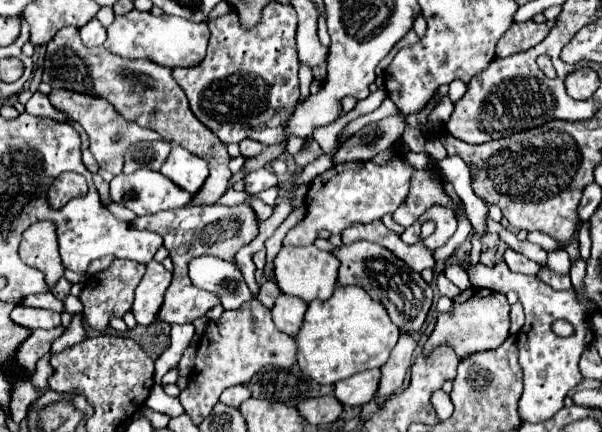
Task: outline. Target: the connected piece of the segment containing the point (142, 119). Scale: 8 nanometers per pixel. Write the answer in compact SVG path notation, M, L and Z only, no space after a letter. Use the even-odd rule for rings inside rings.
M63 28L47 44L43 82L51 84L53 88L67 88L75 92L89 92L93 96L105 96L127 120L133 120L143 128L151 128L163 140L179 144L195 156L207 160L211 174L193 204L217 202L217 198L221 198L221 194L229 188L231 156L227 152L227 146L193 116L187 96L173 80L169 68L159 66L151 60L125 60L111 54L103 46L87 48L79 38L77 28Z

